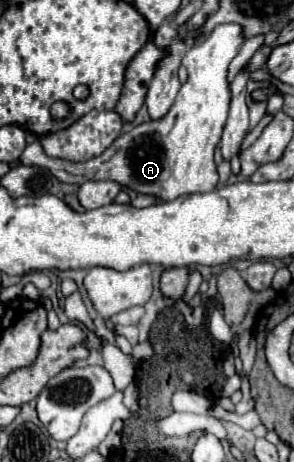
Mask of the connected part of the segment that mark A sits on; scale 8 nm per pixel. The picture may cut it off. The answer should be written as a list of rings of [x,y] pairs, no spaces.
[[[224,23],[216,25],[212,33],[206,35],[204,41],[196,43],[194,47],[188,49],[188,53],[182,59],[182,65],[188,69],[188,79],[180,87],[176,101],[168,115],[164,115],[158,121],[148,121],[132,131],[120,135],[100,157],[88,159],[88,161],[66,161],[66,159],[54,159],[44,153],[40,143],[30,143],[24,153],[20,155],[22,165],[36,165],[42,169],[48,169],[56,179],[62,183],[84,183],[88,179],[100,179],[100,181],[118,181],[124,187],[134,189],[136,193],[150,193],[156,195],[158,199],[172,201],[180,195],[188,193],[206,193],[212,191],[218,185],[218,173],[216,173],[216,163],[214,163],[214,149],[220,143],[220,135],[228,117],[228,107],[230,107],[230,83],[228,83],[228,65],[230,61],[238,55],[240,47],[244,43],[244,33],[238,23]]]

